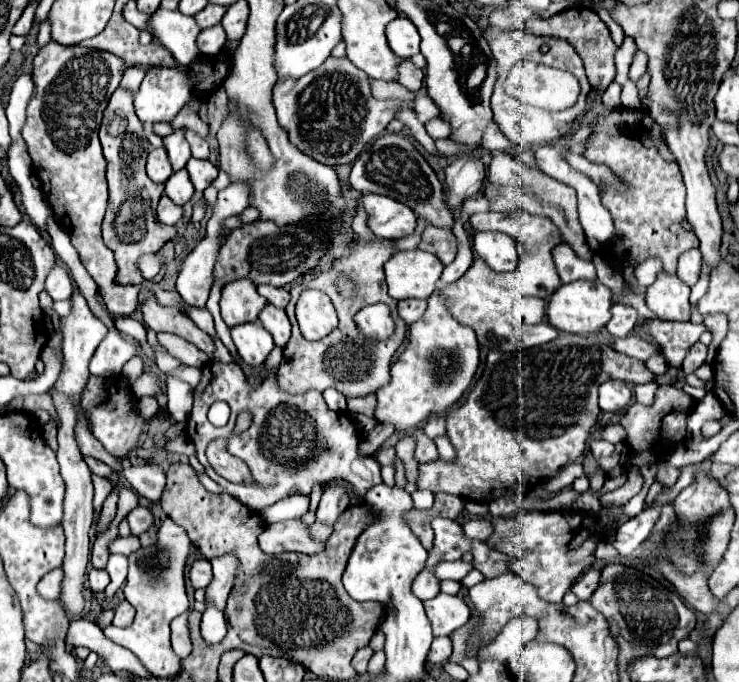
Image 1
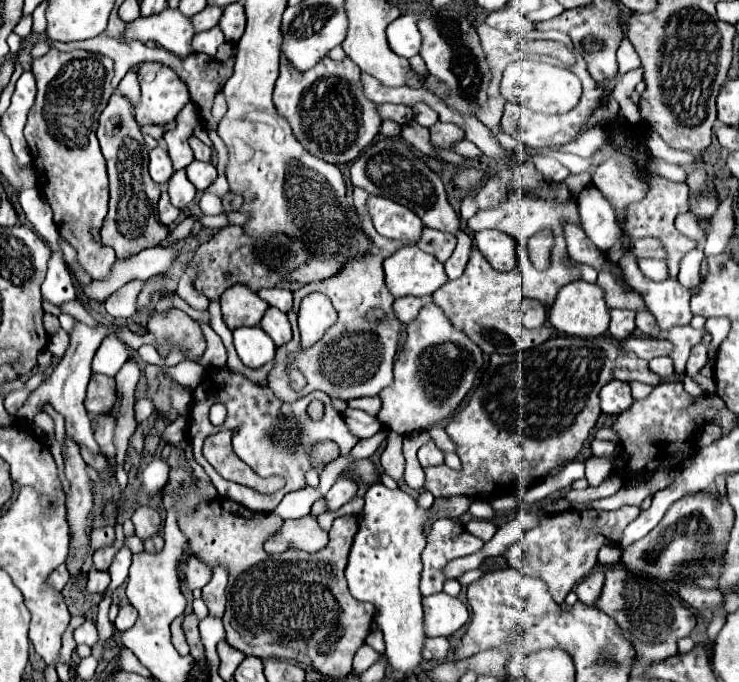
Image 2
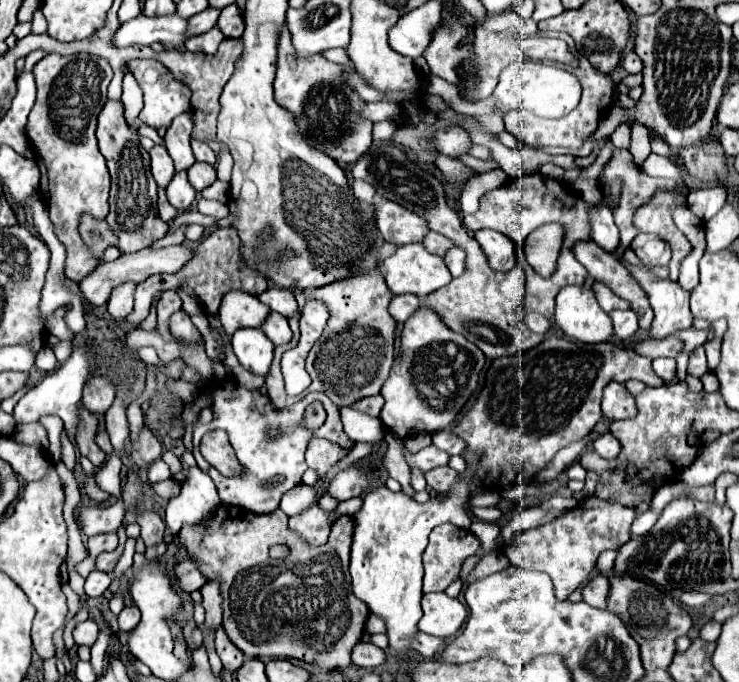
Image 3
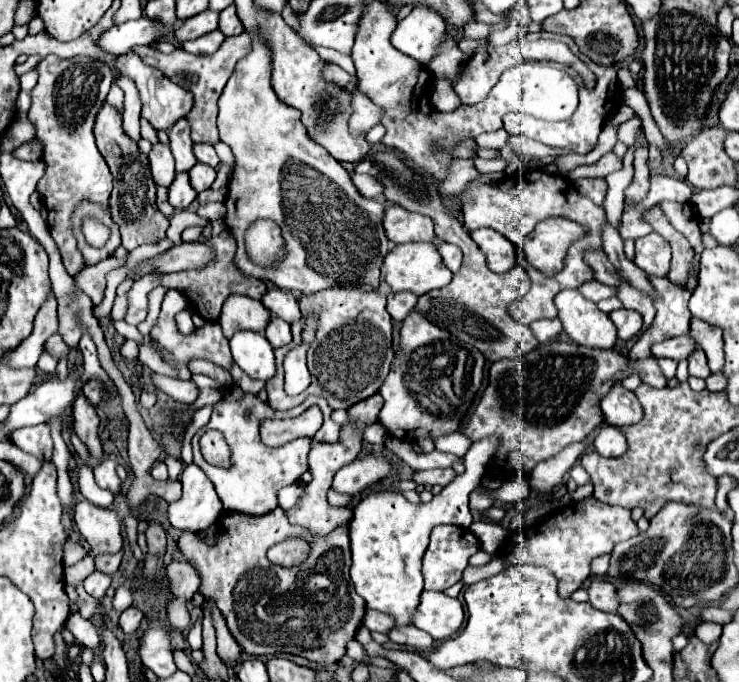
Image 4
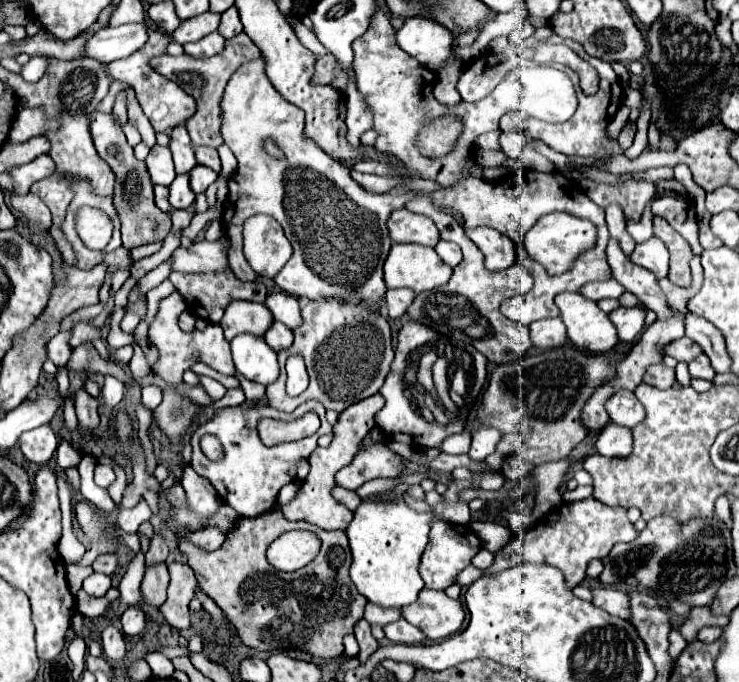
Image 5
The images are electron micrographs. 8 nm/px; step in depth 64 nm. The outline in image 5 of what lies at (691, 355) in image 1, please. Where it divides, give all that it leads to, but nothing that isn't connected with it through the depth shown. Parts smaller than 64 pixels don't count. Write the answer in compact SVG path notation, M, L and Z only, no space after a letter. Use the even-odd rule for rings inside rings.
M702 354L700 358L696 358L696 360L692 360L692 362L688 364L688 370L690 370L690 376L692 376L692 378L712 380L712 378L716 376L714 368L710 366L710 360L708 360L704 354Z

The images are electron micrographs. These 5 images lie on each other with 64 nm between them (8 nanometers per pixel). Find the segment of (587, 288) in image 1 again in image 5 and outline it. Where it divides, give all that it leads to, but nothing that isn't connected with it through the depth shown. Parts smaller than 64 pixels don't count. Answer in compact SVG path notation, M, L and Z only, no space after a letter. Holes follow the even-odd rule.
M564 292L556 296L556 306L560 308L560 318L568 328L568 340L574 348L592 354L606 354L618 344L616 326L594 300L588 300L582 294Z

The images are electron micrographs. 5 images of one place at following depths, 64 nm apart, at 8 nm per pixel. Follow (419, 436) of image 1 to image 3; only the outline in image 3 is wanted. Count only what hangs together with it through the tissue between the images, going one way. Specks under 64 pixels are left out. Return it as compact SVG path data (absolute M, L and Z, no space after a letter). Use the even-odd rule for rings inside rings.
M428 446L416 454L404 453L404 457L412 468L420 468L422 472L432 470L436 466L446 466L450 460L450 454L438 450L436 446Z

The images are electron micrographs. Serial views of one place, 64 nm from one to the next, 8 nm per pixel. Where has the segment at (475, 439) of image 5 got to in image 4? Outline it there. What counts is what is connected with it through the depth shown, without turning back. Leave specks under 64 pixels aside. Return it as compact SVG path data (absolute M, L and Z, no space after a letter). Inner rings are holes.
M496 436L472 442L464 456L466 472L456 476L440 494L428 504L410 504L400 492L370 492L354 508L354 518L348 524L350 546L352 546L352 568L350 576L356 592L366 600L368 608L388 612L396 618L396 626L410 624L410 616L420 602L422 592L422 556L428 546L430 530L438 524L454 524L468 528L472 514L468 508L468 496L480 486L486 474L486 464L496 452Z

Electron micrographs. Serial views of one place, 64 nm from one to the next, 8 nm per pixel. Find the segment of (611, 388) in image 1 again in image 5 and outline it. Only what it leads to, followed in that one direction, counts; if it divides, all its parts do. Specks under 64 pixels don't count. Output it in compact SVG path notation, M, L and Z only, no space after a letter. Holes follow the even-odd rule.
M628 390L616 392L606 402L606 410L608 410L612 422L628 426L628 428L634 428L636 424L640 424L644 420L644 406L638 402L634 392L628 392Z

